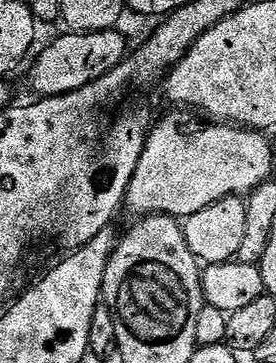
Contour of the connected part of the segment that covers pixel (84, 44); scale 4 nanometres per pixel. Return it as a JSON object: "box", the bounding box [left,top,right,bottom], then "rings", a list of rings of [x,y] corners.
{"box":[30,30,128,97],"rings":[[[118,30],[108,32],[71,32],[59,35],[41,49],[34,60],[34,69],[30,72],[30,84],[38,91],[39,97],[63,96],[80,90],[111,72],[126,59],[128,47],[126,40]]]}

